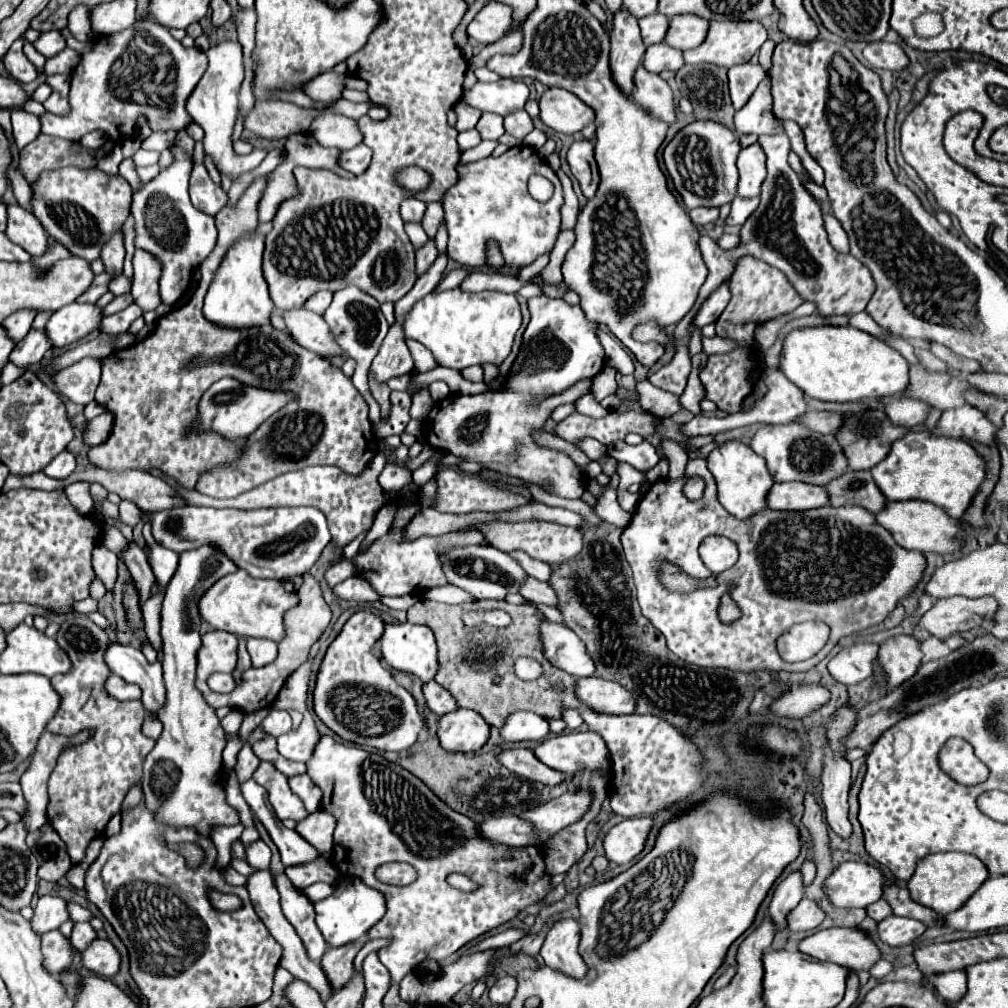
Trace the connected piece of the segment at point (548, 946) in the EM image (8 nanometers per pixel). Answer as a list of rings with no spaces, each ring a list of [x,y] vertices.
[[[559,919],[555,921],[545,937],[541,947],[541,957],[545,965],[559,969],[571,977],[583,977],[587,973],[587,965],[583,963],[577,947],[579,947],[579,923],[575,919]]]

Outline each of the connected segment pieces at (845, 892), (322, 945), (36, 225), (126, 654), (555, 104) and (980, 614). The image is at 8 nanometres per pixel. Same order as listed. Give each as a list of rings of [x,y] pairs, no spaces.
[[[865,861],[841,863],[825,879],[823,891],[835,907],[867,907],[881,899],[883,875]]]
[[[279,875],[279,893],[283,915],[301,937],[309,959],[321,961],[321,957],[329,949],[329,943],[325,943],[325,937],[321,937],[321,931],[317,929],[313,903],[301,891],[297,891],[285,875]]]
[[[9,205],[7,217],[9,221],[5,235],[9,237],[9,241],[21,245],[31,255],[43,255],[47,249],[47,235],[37,217],[21,209],[19,205]]]
[[[115,643],[105,655],[107,665],[127,683],[135,683],[143,689],[143,705],[149,717],[157,717],[161,705],[165,705],[166,689],[163,683],[161,663],[149,663],[141,649],[133,645]]]
[[[547,89],[539,99],[539,107],[541,121],[549,129],[565,135],[581,131],[595,119],[593,109],[567,89]]]
[[[951,597],[937,601],[917,623],[915,637],[921,641],[919,631],[927,631],[935,639],[947,639],[953,633],[963,633],[979,627],[985,619],[993,619],[997,601],[993,597]]]

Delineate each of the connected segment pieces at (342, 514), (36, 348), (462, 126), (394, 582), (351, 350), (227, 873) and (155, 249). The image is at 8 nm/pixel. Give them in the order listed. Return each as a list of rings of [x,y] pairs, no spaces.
[[[377,453],[363,475],[349,477],[337,467],[307,467],[295,473],[285,473],[275,477],[273,481],[267,481],[265,485],[259,485],[257,489],[251,489],[235,499],[211,499],[198,491],[182,488],[173,478],[159,470],[150,473],[165,481],[176,489],[188,501],[189,505],[206,507],[235,507],[235,509],[267,509],[267,507],[301,507],[311,505],[325,513],[333,543],[339,547],[345,547],[351,543],[359,533],[367,531],[373,523],[375,513],[383,507],[383,491],[378,483],[378,475],[384,469],[386,462],[382,453]]]
[[[31,329],[13,349],[9,355],[9,361],[13,361],[19,367],[27,367],[31,363],[39,363],[45,355],[45,351],[51,349],[49,339],[45,337],[45,329]]]
[[[462,100],[459,101],[453,109],[456,112],[455,115],[457,115],[457,123],[455,123],[455,129],[457,129],[457,131],[465,131],[465,129],[475,127],[477,121],[479,121],[479,117],[481,117],[481,111],[469,107],[469,105]]]
[[[391,527],[383,537],[379,537],[367,549],[359,551],[353,557],[355,575],[369,581],[369,585],[379,595],[407,595],[407,593],[415,595],[415,593],[421,593],[429,587],[447,583],[447,579],[441,571],[441,563],[437,559],[439,551],[443,551],[449,545],[483,545],[483,543],[485,541],[483,541],[481,533],[477,533],[475,529],[453,531],[453,533],[445,533],[439,537],[421,535],[417,539],[407,539],[405,527],[401,527],[397,531]]]
[[[345,287],[341,291],[335,293],[333,303],[329,305],[329,309],[325,311],[325,321],[331,327],[337,343],[341,345],[341,349],[345,351],[347,357],[353,357],[357,361],[357,369],[353,373],[353,385],[361,391],[361,395],[365,397],[365,401],[369,405],[369,419],[372,424],[377,424],[380,420],[380,407],[373,398],[368,386],[368,373],[371,367],[373,357],[377,355],[381,341],[385,339],[389,325],[387,319],[383,317],[377,299],[369,297],[365,291],[357,289],[357,287]]]
[[[227,865],[227,867],[223,869],[223,879],[225,879],[229,885],[245,885],[245,883],[247,883],[247,877],[239,875],[231,865]]]
[[[171,145],[171,153],[175,157],[175,163],[167,169],[161,169],[161,173],[145,183],[145,187],[133,195],[131,213],[135,217],[135,247],[141,247],[163,263],[163,275],[159,283],[161,301],[169,307],[173,307],[185,289],[191,285],[191,271],[213,251],[217,241],[217,229],[211,215],[201,213],[193,207],[189,199],[189,175],[191,175],[191,161],[189,157],[177,147]]]

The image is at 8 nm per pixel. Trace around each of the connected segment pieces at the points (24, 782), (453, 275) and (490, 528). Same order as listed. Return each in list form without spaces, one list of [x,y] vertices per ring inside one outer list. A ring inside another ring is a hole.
[[[45,731],[35,747],[29,769],[21,775],[21,787],[23,787],[23,795],[27,801],[25,817],[21,817],[21,821],[25,821],[25,827],[29,833],[39,831],[39,825],[43,825],[43,821],[47,821],[47,813],[45,813],[47,779],[55,767],[57,755],[63,745],[67,745],[65,737],[57,737],[49,731]]]
[[[453,269],[451,273],[447,273],[443,279],[441,279],[441,283],[439,283],[439,287],[435,289],[435,293],[441,293],[441,291],[445,291],[445,289],[453,289],[453,287],[459,287],[459,283],[463,281],[463,277],[469,273],[469,269]]]
[[[527,521],[527,523],[485,523],[485,525],[477,525],[475,529],[479,529],[485,537],[489,537],[491,545],[501,549],[501,551],[509,551],[509,549],[523,549],[527,551],[531,557],[545,561],[545,563],[563,563],[569,557],[577,555],[583,547],[583,539],[579,529],[575,527],[565,527],[565,525],[557,525],[557,523],[543,523],[543,521]]]

